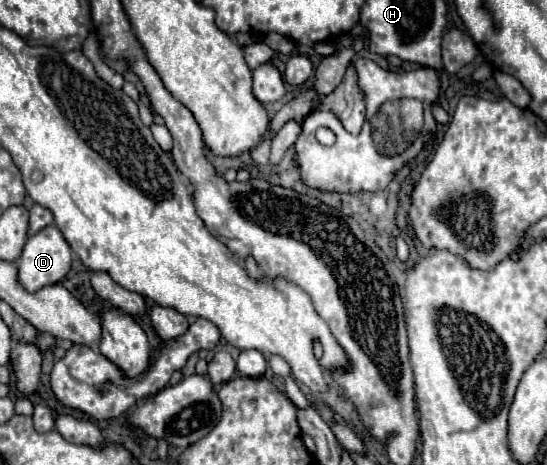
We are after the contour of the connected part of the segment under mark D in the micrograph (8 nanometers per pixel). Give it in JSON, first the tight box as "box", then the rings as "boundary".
{"box":[18,224,72,292],"boundary":[[[52,224],[28,238],[18,260],[18,280],[28,292],[58,284],[72,266],[72,250],[62,232]]]}

